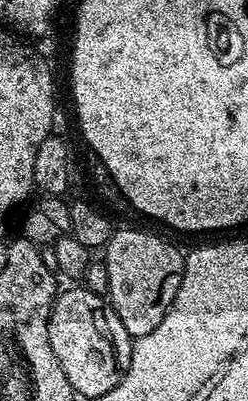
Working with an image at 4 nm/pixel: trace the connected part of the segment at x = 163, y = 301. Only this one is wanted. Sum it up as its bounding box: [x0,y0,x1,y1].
[103,227,185,339]

